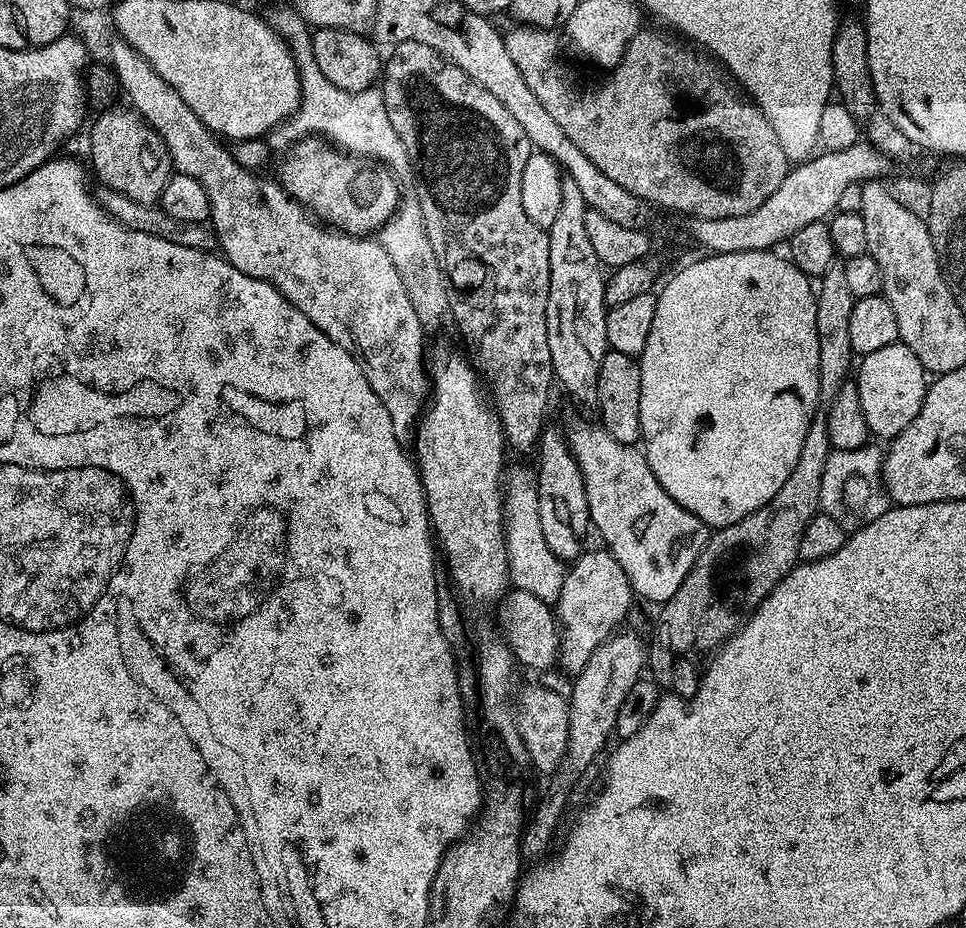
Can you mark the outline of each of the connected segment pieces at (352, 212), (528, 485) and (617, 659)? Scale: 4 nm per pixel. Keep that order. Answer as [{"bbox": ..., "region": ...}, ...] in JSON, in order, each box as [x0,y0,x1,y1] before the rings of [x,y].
[{"bbox":[278,138,402,237],"region":[[[320,138],[305,139],[297,143],[288,154],[284,165],[280,168],[278,182],[296,201],[309,209],[317,220],[339,231],[348,232],[352,236],[367,237],[369,234],[379,233],[387,220],[395,216],[402,199],[402,191],[400,192],[399,186],[396,185],[399,184],[397,177],[393,176],[391,171],[381,167],[379,163],[365,162],[363,159],[350,156]]]},{"bbox":[503,468,566,605],"region":[[[516,468],[513,472],[511,469],[506,476],[503,494],[511,587],[526,590],[546,603],[555,605],[562,594],[566,564],[556,557],[554,550],[550,550],[546,537],[542,535],[542,522],[538,518],[538,490],[533,469]]]},{"bbox":[520,632,647,861],"region":[[[632,632],[613,633],[590,656],[590,661],[576,674],[572,692],[568,694],[569,728],[565,756],[557,770],[547,779],[547,786],[530,814],[520,838],[520,857],[533,861],[545,857],[570,800],[570,794],[579,780],[603,750],[611,732],[617,727],[626,694],[634,682],[641,679],[647,661],[646,644]]]}]

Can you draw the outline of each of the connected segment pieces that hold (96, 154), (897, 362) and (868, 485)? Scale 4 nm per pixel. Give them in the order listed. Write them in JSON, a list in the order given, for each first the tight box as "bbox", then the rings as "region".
[{"bbox":[88,106,174,204],"region":[[[123,106],[124,108],[108,108],[104,113],[101,114],[100,117],[97,118],[96,121],[92,124],[92,133],[88,136],[88,152],[92,155],[92,168],[91,171],[94,173],[96,171],[96,176],[101,181],[99,182],[105,188],[113,188],[115,192],[121,192],[122,194],[126,194],[126,198],[134,198],[138,202],[146,202],[147,204],[155,204],[160,199],[160,195],[162,194],[162,190],[166,186],[166,182],[170,177],[174,174],[174,169],[172,166],[172,159],[170,158],[170,150],[166,146],[166,142],[157,132],[155,132],[152,127],[144,121],[144,117],[140,115],[139,112],[133,110],[131,107]]]},{"bbox":[854,342,926,438],"region":[[[897,342],[863,357],[859,361],[854,383],[862,402],[862,414],[866,414],[869,433],[873,437],[891,438],[902,434],[902,430],[906,430],[906,426],[910,426],[919,414],[926,391],[926,373],[916,355]]]},{"bbox":[820,442,890,530],"region":[[[869,442],[858,450],[833,450],[826,458],[826,470],[822,470],[820,505],[830,518],[834,518],[845,530],[855,530],[874,522],[890,507],[884,478],[880,475],[884,465],[885,449],[876,442]]]}]

